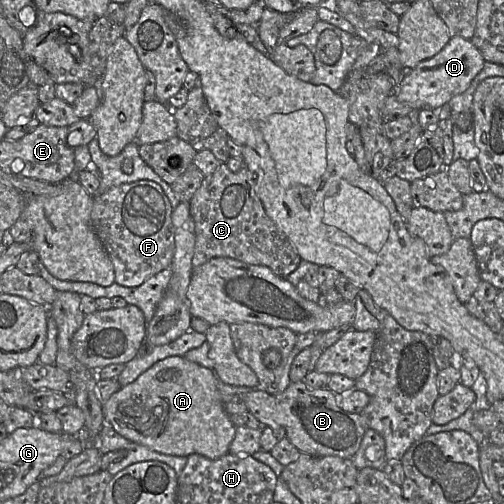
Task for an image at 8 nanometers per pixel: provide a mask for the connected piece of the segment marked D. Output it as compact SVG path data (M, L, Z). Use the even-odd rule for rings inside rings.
M451 37L445 47L433 57L423 60L416 67L407 69L393 93L398 100L415 111L423 108L439 110L454 96L463 93L485 63L479 49L470 39Z

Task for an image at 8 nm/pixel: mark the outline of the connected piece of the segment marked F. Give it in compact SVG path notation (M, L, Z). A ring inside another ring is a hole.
M150 180L113 186L104 194L93 197L92 226L113 262L116 283L126 287L138 287L149 277L171 266L175 251L172 212L173 207L161 186Z

